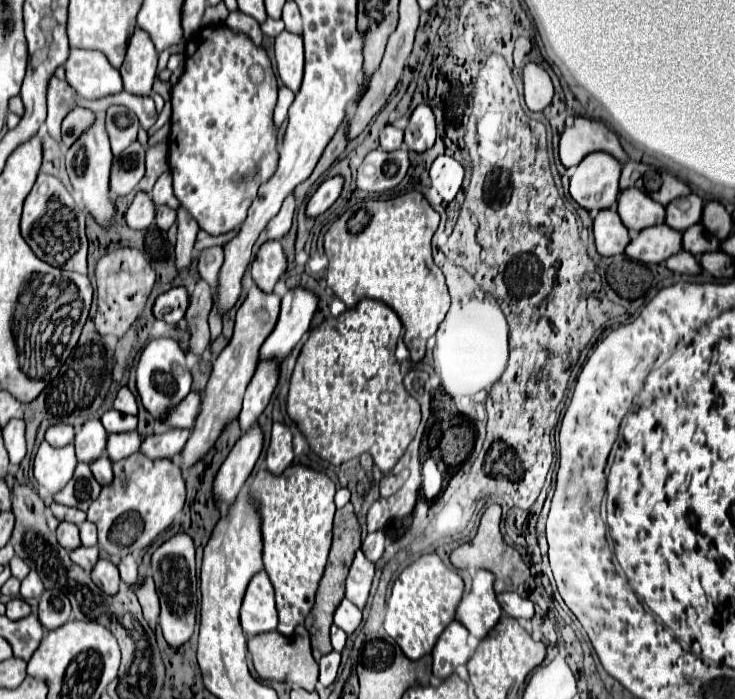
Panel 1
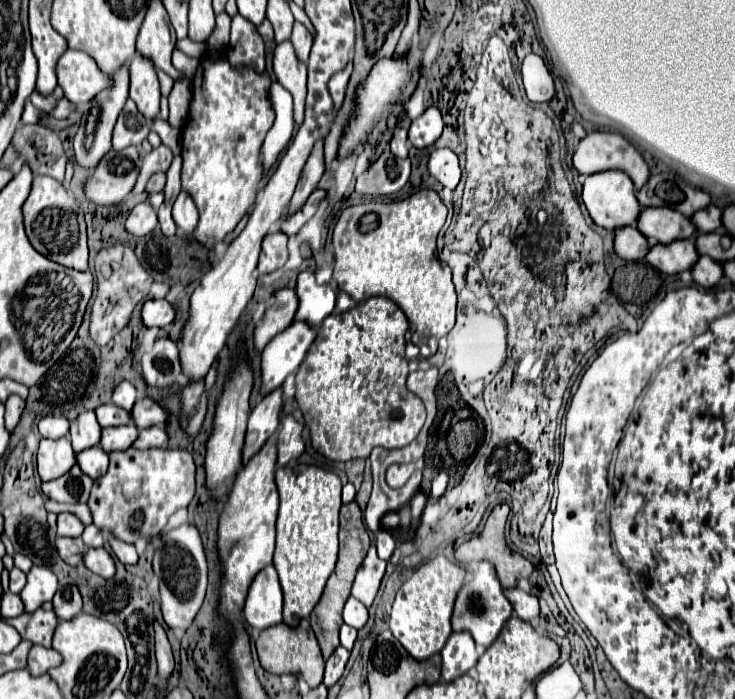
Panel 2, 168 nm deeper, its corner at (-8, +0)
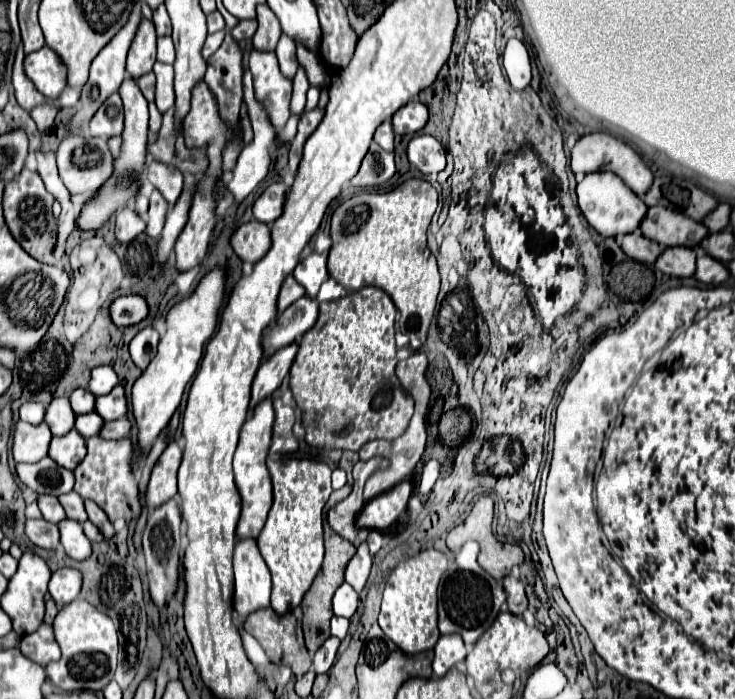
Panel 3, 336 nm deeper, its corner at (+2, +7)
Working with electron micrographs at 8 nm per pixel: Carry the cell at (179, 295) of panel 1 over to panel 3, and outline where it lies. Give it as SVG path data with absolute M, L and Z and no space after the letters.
M125 295L113 301L111 319L119 327L141 323L149 315L149 305L141 295Z

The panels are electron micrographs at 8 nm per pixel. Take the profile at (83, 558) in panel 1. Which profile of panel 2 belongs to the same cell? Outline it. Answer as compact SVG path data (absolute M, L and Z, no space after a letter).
M57 538L55 540L55 548L59 552L59 558L65 560L67 564L71 564L71 566L81 564L83 548L85 548L81 538Z

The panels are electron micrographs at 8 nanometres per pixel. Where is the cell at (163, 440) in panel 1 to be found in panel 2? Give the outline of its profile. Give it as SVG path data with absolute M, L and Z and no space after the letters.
M157 426L141 430L137 440L133 442L133 446L139 448L139 450L145 450L145 448L163 448L165 444L167 444L167 434L165 434L163 428L157 428Z

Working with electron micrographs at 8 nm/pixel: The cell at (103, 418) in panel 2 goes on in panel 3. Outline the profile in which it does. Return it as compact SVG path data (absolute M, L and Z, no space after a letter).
M75 389L69 397L71 401L71 407L77 415L81 413L93 413L93 401L95 401L95 395L89 393L89 389Z

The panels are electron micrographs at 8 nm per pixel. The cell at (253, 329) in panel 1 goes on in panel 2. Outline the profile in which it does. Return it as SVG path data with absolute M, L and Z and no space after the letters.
M291 288L275 292L273 298L275 298L275 302L267 308L261 326L257 326L255 334L253 334L257 350L263 350L273 336L283 332L283 328L287 328L287 324L291 324L291 320L295 318L295 312L299 308L297 292Z

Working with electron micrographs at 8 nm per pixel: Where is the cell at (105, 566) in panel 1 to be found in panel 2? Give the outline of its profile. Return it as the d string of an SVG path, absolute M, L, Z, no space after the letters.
M87 548L87 552L83 554L83 564L91 572L95 572L95 574L99 574L103 578L111 578L115 574L113 558L105 548Z

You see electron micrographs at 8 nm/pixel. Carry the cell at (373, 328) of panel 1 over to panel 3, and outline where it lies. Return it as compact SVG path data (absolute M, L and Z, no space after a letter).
M363 287L337 301L319 303L319 319L301 339L297 357L289 371L289 387L301 409L305 441L311 447L359 451L367 441L397 439L407 429L413 415L413 397L405 393L395 377L395 315L397 309L391 297L377 287Z

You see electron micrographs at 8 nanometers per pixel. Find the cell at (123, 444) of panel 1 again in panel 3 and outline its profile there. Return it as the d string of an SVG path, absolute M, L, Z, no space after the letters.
M97 413L77 415L77 421L75 421L75 429L77 429L83 437L93 437L93 435L97 435L97 429L101 429L101 425L105 425L105 421L101 421L101 417L97 417Z

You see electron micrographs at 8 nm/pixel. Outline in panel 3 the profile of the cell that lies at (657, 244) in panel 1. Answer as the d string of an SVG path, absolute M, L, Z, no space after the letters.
M667 247L661 257L653 263L659 271L673 277L691 277L695 273L695 249L689 247Z

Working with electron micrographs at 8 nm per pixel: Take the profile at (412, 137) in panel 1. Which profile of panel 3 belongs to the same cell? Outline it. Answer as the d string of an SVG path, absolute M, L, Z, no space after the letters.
M409 101L393 115L393 131L397 135L413 135L419 133L427 125L429 113L421 101Z

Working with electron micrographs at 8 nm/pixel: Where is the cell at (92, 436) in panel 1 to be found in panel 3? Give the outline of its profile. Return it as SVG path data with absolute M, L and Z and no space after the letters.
M59 397L59 399L53 399L53 401L49 403L47 413L45 413L45 423L49 425L49 429L51 429L51 433L53 433L55 437L63 437L63 435L67 435L71 429L75 429L75 425L73 425L75 417L77 417L77 415L73 413L73 409L71 409L71 405L69 405L69 399Z

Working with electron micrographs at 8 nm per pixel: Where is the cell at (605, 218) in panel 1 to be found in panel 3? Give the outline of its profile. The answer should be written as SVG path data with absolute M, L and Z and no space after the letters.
M633 231L633 233L627 233L621 237L621 251L635 259L635 261L641 261L641 263L653 263L659 253L663 251L661 245L657 245L655 241L649 241L647 237L641 235L641 231Z

